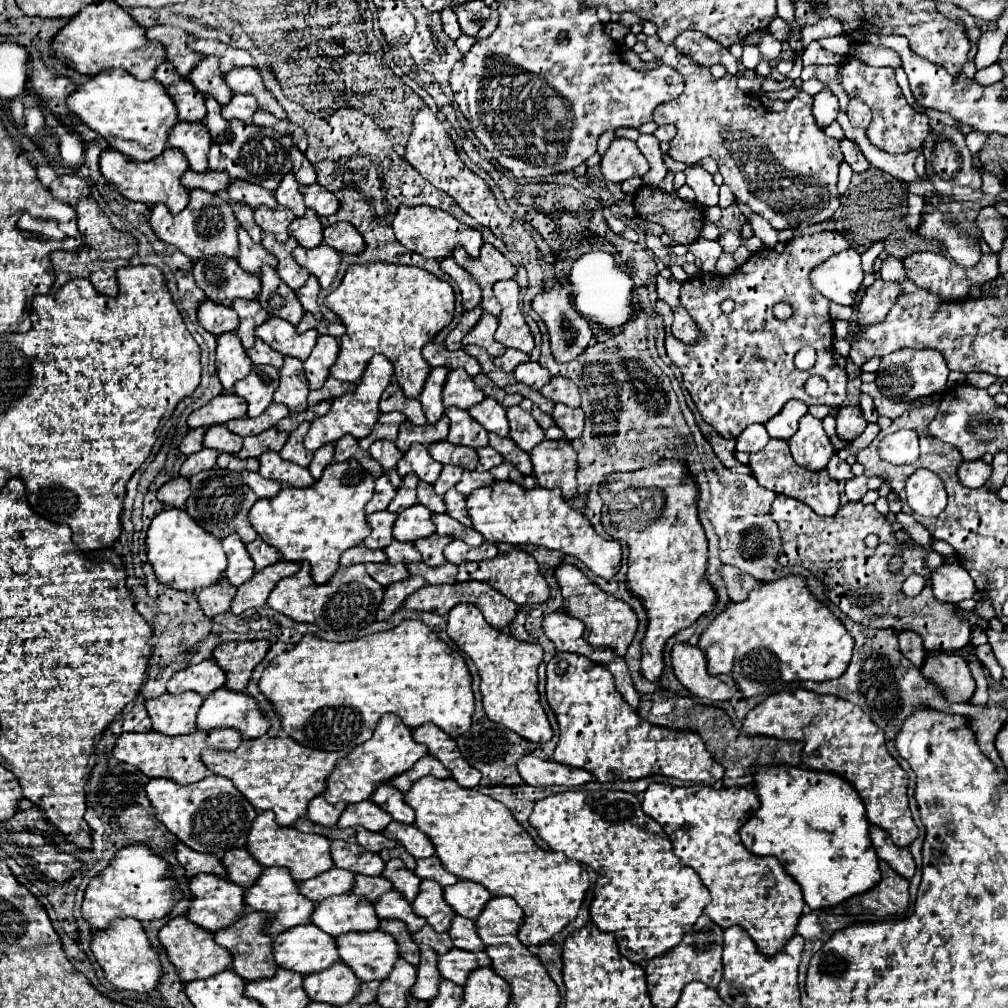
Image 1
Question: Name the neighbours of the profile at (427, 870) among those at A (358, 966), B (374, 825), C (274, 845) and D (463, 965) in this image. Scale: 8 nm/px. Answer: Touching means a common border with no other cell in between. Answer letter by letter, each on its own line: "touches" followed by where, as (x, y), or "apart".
A: apart
B: apart
C: apart
D: apart

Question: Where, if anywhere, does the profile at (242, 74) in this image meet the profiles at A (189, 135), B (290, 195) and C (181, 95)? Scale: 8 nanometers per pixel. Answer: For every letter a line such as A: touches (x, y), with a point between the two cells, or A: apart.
A: apart
B: apart
C: apart

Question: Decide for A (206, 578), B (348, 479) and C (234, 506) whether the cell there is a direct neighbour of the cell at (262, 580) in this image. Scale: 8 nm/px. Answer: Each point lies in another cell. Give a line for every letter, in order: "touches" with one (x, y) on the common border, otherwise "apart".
A: apart
B: touches (290, 561)
C: apart

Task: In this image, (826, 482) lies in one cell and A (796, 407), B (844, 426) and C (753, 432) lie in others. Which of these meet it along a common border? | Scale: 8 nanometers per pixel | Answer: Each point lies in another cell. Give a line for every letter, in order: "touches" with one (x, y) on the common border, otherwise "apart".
A: touches (778, 439)
B: apart
C: touches (761, 449)

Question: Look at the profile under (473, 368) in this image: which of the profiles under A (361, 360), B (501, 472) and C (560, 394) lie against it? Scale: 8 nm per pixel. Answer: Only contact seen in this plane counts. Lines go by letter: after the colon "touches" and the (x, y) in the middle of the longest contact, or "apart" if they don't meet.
A: touches (423, 356)
B: apart
C: apart

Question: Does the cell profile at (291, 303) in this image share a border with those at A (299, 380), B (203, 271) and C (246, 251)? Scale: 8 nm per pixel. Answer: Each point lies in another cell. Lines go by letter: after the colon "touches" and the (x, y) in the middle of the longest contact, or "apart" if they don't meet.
A: apart
B: touches (261, 286)
C: touches (267, 265)

